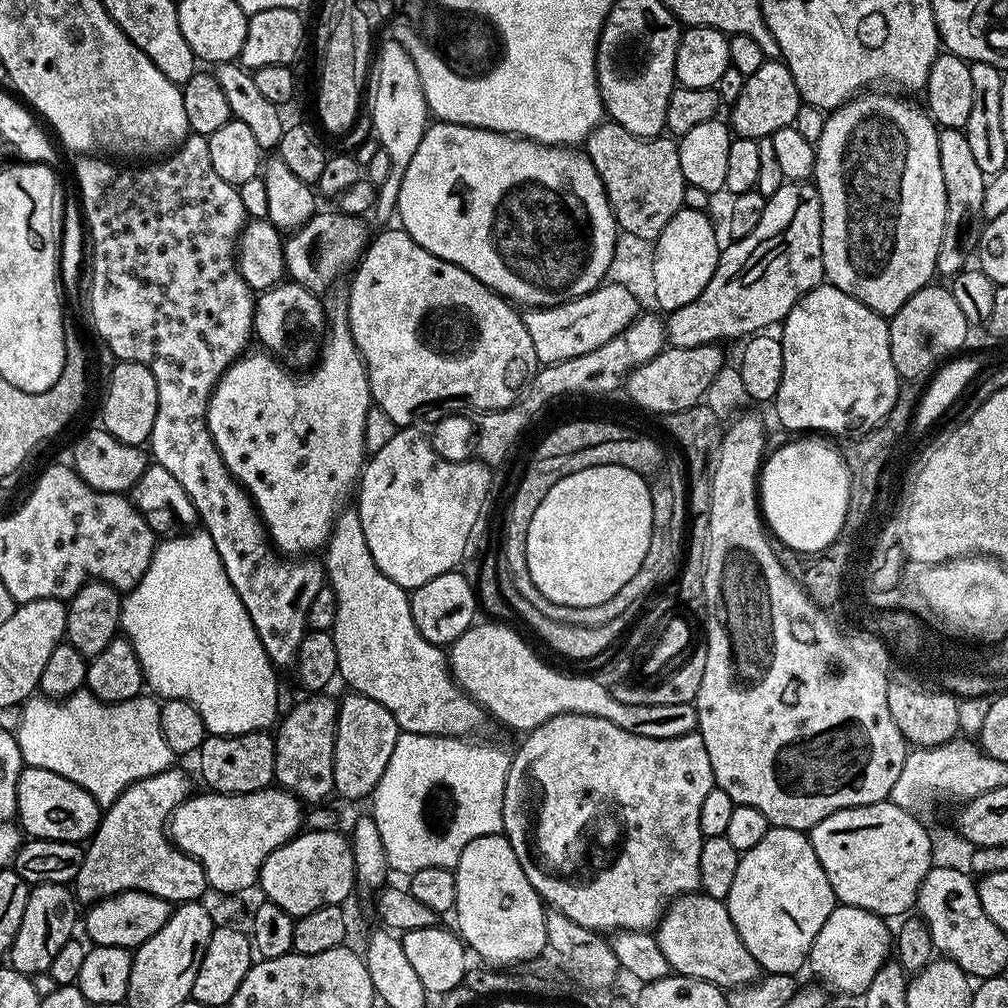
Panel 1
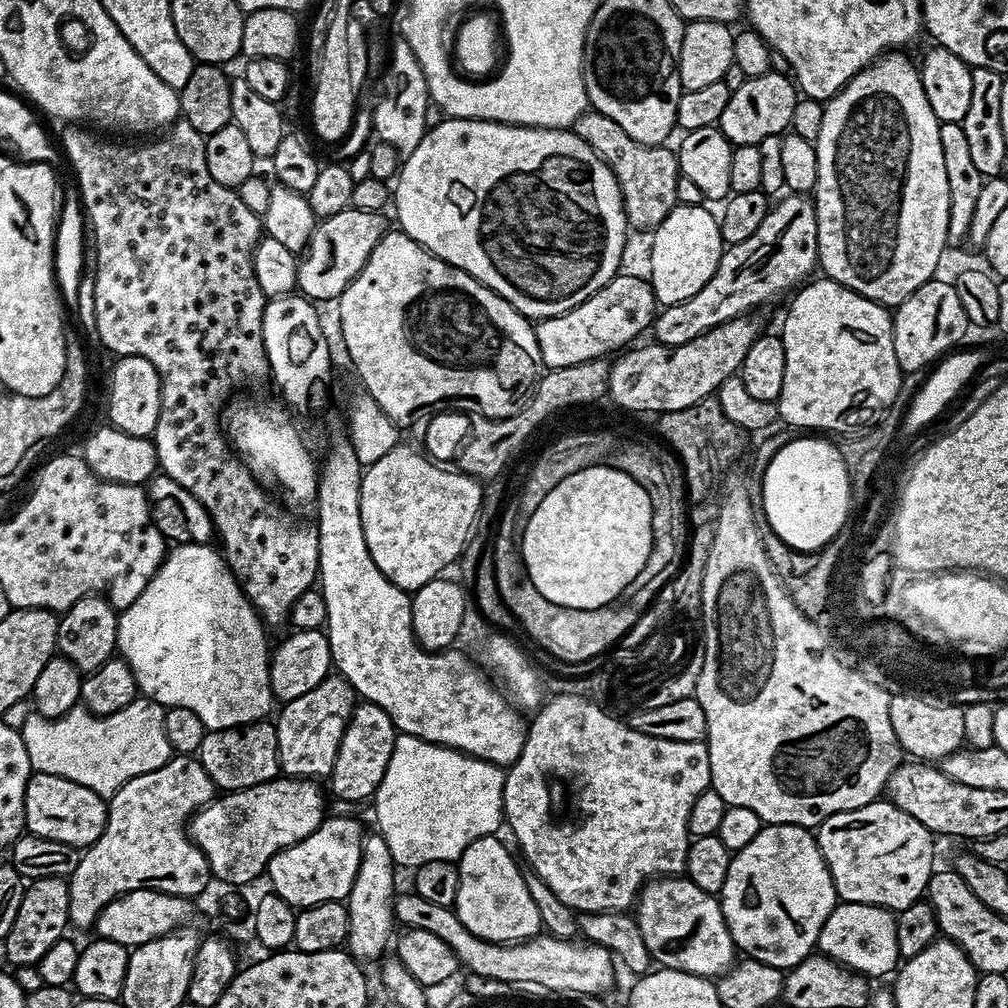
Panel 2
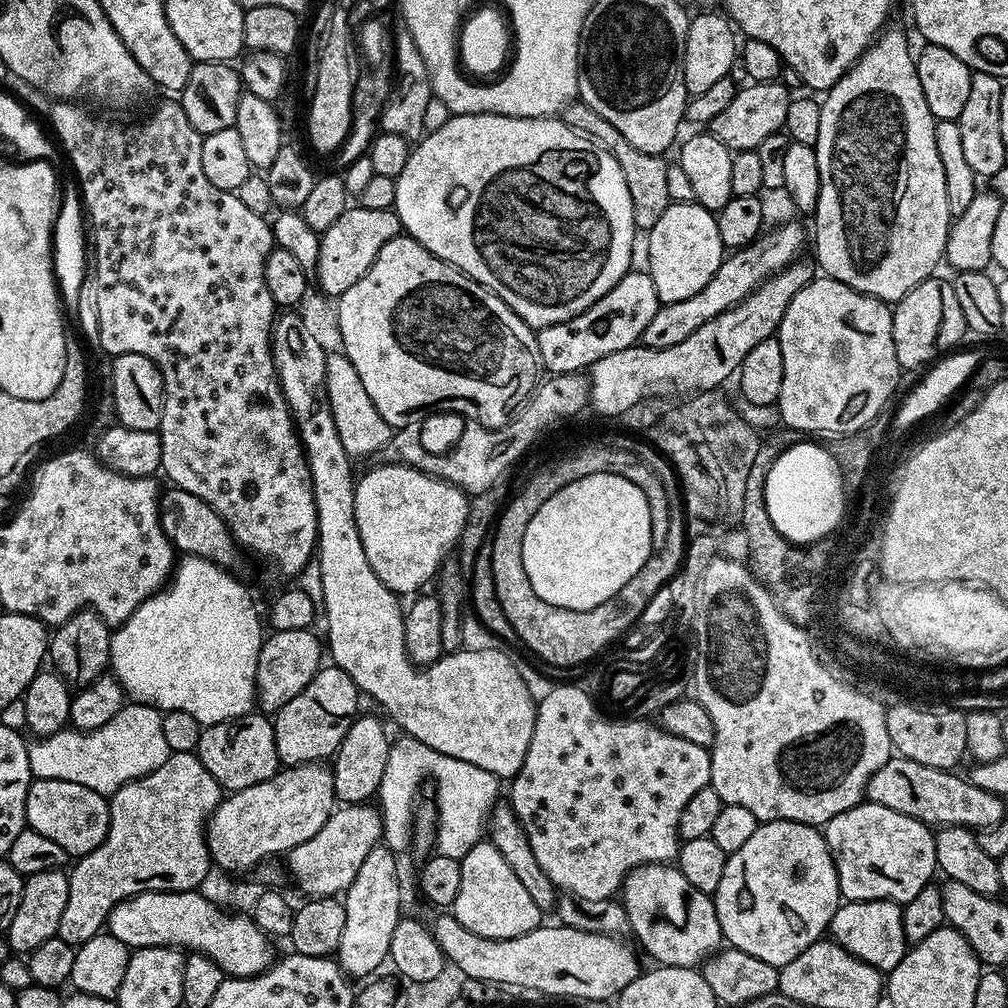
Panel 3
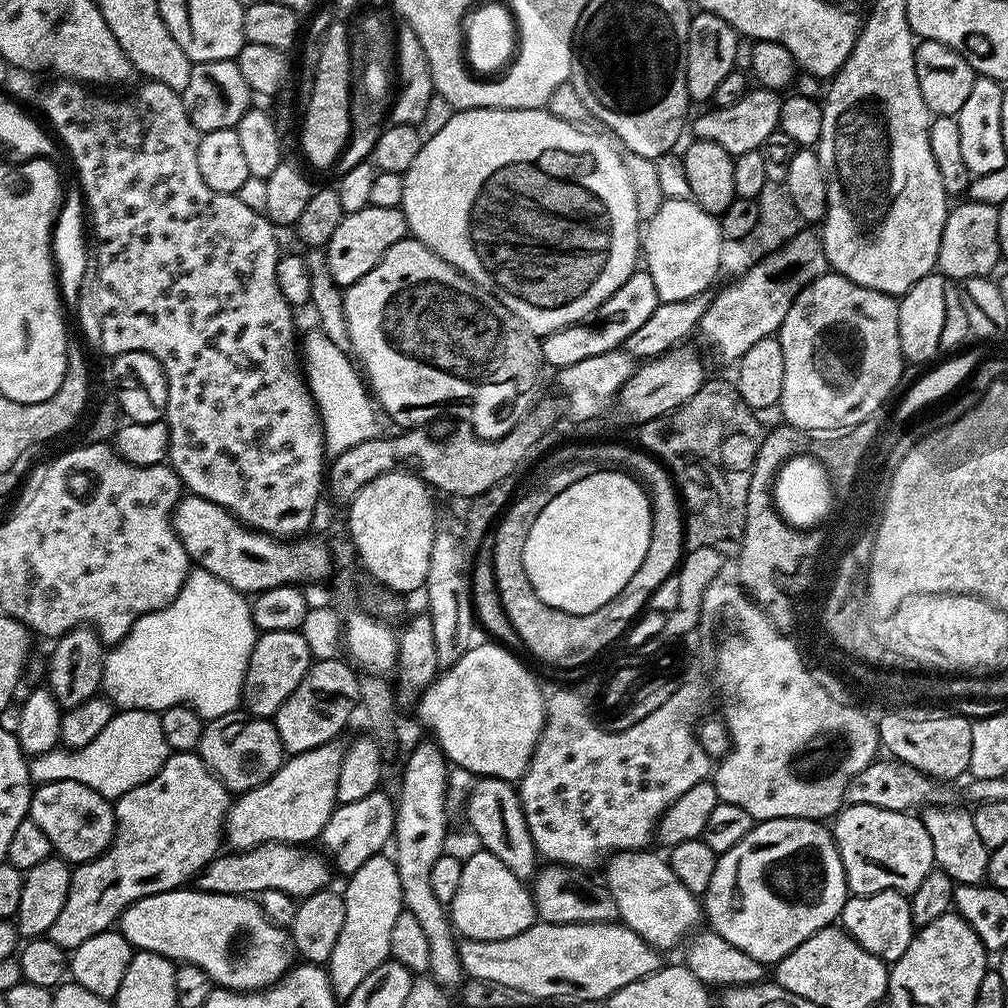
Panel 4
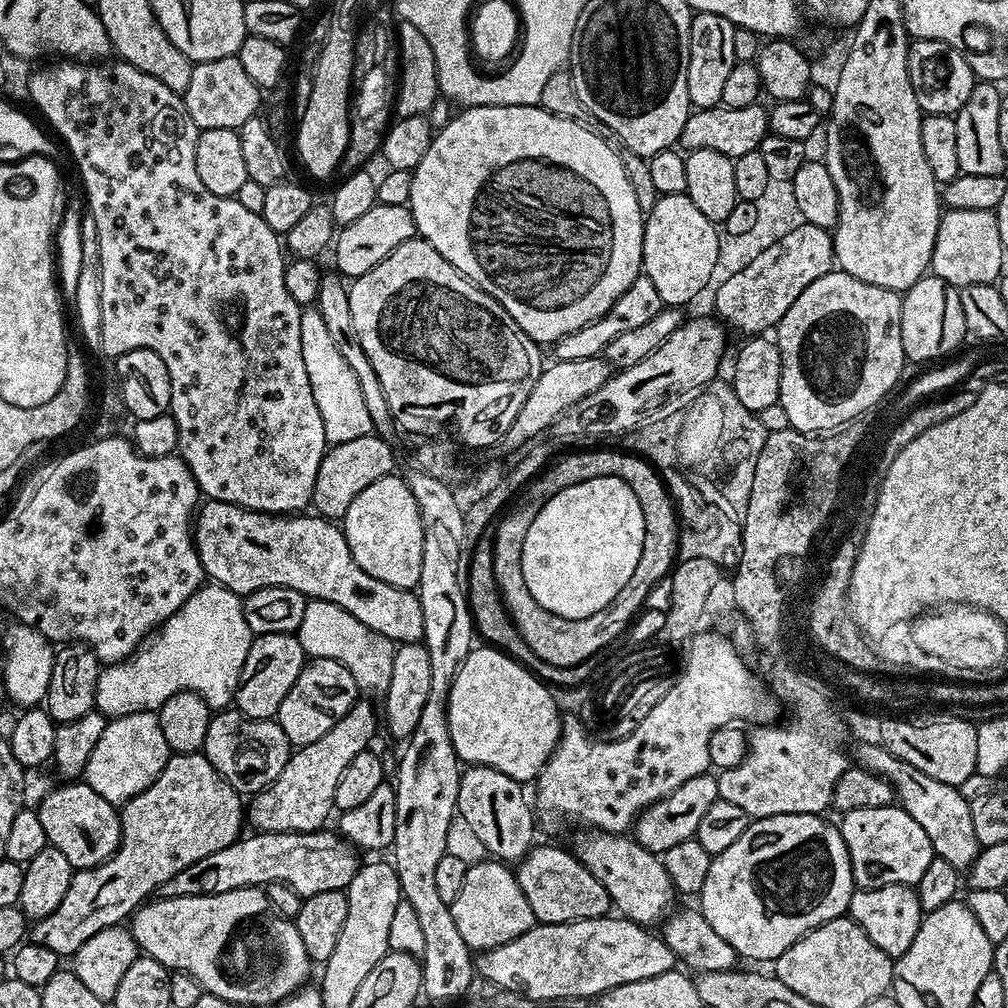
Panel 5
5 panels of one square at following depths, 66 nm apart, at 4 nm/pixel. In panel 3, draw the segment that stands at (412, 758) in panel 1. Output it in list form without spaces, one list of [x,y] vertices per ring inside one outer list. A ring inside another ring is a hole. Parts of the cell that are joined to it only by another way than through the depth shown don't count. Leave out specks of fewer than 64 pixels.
[[[401,735],[399,739],[391,741],[378,793],[380,817],[384,823],[383,843],[397,854],[409,851],[412,818],[418,807],[416,795],[420,792],[420,783],[427,776],[432,776],[436,783],[435,851],[441,856],[460,860],[485,835],[486,825],[500,800],[501,777],[490,774],[490,770],[482,770],[479,766],[470,766],[470,762],[462,762],[462,758],[438,754],[438,750],[430,750],[430,746],[418,742],[413,736]]]

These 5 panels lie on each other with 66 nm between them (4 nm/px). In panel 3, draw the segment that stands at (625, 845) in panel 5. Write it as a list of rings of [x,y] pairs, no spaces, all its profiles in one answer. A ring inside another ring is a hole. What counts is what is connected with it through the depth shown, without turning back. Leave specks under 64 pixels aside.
[[[643,864],[628,872],[622,903],[632,927],[631,935],[665,968],[696,968],[721,947],[715,899],[694,890],[679,868],[668,864]]]

